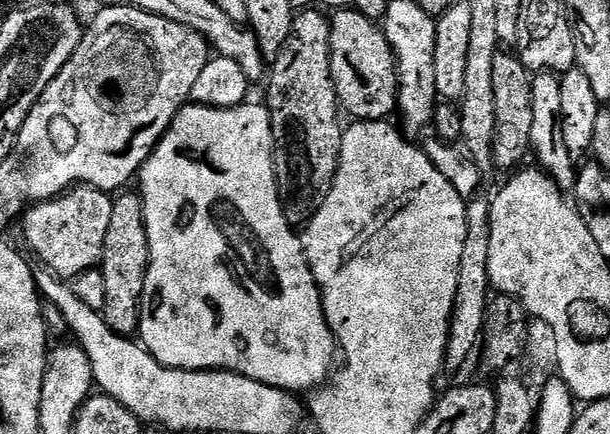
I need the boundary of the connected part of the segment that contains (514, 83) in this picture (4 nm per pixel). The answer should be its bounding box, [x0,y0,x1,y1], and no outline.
[493,52,534,172]

